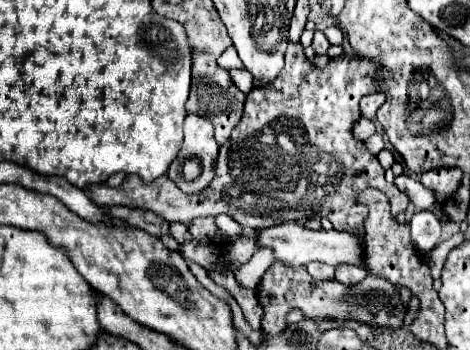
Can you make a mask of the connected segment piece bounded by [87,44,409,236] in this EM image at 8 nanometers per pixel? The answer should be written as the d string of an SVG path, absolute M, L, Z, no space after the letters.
M289 44L285 52L285 66L275 78L275 82L271 82L271 86L265 86L263 90L253 88L247 94L243 118L235 126L229 142L221 146L215 178L211 186L203 190L203 194L197 196L183 194L167 176L161 176L151 184L145 184L139 176L129 174L117 188L87 186L91 198L99 206L127 204L135 208L147 208L163 216L167 222L183 222L185 226L189 226L193 218L217 216L217 214L227 214L243 228L253 228L253 230L259 230L263 226L277 226L283 222L303 222L307 218L325 216L331 220L335 230L361 236L365 234L363 210L351 210L351 206L355 204L355 196L361 190L377 188L383 194L387 194L393 216L403 214L409 206L407 194L399 192L395 184L385 182L385 170L381 168L377 156L371 154L365 148L365 144L353 136L353 124L361 118L359 100L367 94L379 92L373 80L375 68L377 68L375 60L359 58L357 54L343 54L339 58L331 58L327 68L315 68L305 60L301 44Z

